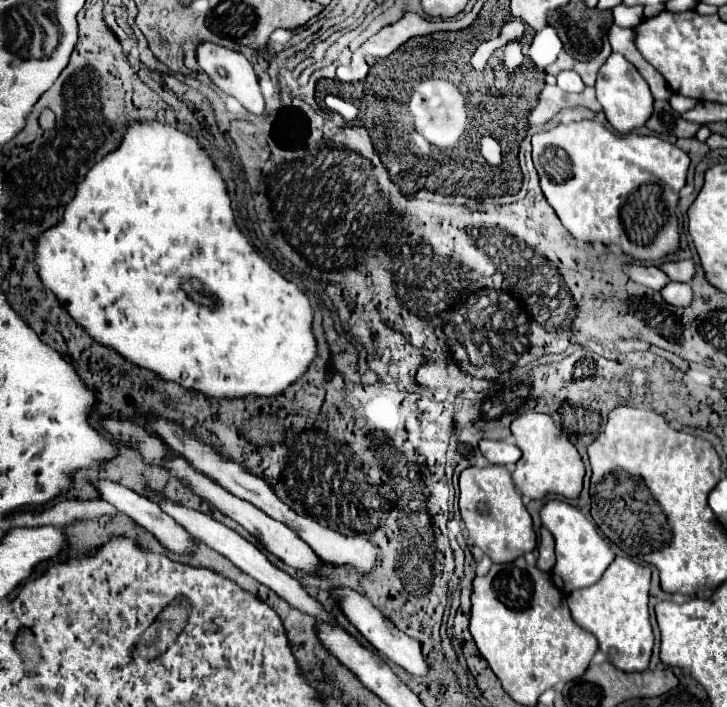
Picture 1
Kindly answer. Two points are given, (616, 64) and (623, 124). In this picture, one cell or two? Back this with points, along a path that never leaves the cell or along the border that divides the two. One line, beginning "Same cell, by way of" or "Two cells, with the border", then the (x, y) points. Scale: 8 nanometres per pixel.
Same cell, by way of (614, 95), (626, 117)

